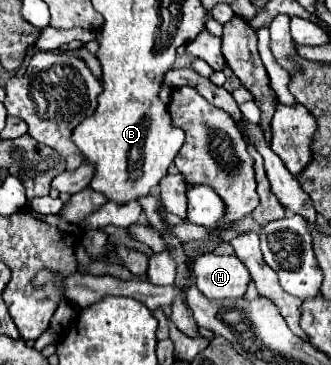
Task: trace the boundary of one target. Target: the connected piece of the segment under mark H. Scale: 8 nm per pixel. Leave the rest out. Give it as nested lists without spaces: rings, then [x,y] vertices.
[[[212,252],[200,254],[192,270],[196,274],[198,290],[212,300],[240,298],[252,280],[238,256],[216,256]]]

